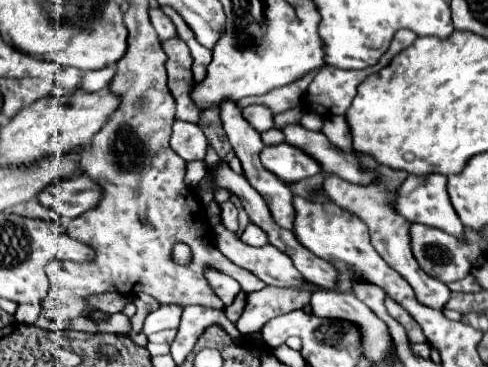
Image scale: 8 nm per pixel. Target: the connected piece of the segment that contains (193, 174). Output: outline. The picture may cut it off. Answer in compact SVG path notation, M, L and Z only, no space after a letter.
M196 160L196 162L188 162L188 172L186 172L186 184L188 186L196 186L206 174L206 162L204 160Z

